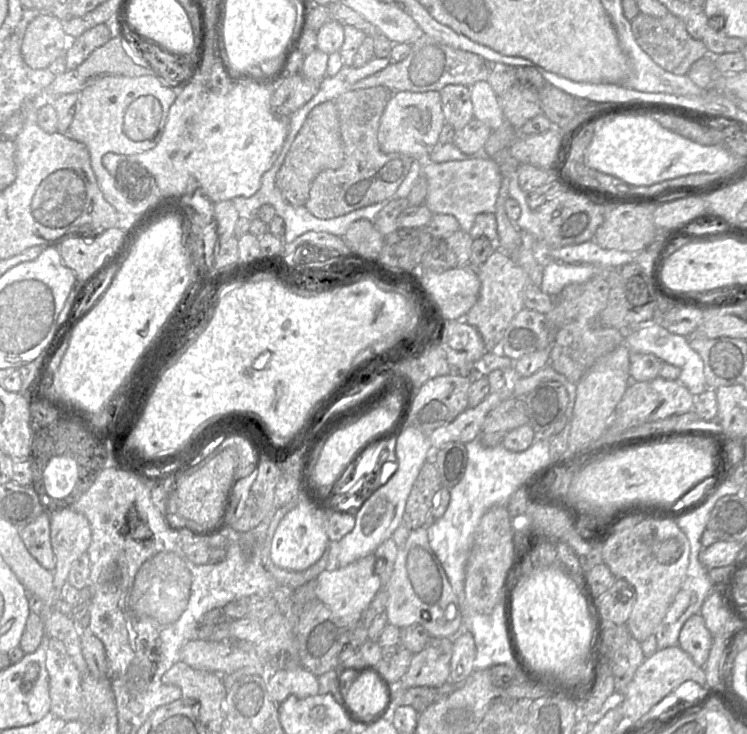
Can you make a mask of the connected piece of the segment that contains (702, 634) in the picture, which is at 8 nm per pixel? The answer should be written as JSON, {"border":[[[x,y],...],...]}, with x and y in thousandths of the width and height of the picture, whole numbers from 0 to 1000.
{"border":[[[937,835],[926,838],[916,849],[908,868],[908,880],[924,892],[934,909],[944,906],[953,875],[954,866]]]}

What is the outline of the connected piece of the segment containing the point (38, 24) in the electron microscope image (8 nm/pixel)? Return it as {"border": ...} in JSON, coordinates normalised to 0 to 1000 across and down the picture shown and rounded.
{"border":[[[55,18],[36,35],[28,72],[40,93],[60,94],[86,75],[91,60],[86,31],[66,18]]]}

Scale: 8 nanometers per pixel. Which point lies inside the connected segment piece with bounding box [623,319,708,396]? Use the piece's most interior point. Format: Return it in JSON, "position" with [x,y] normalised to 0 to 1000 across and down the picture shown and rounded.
{"position":[902,475]}

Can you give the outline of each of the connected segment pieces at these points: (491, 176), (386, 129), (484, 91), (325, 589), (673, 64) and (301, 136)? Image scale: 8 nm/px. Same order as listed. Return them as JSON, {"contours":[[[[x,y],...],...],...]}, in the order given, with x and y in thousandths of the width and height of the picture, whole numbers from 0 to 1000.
{"contours":[[[[641,211],[625,218],[593,222],[566,219],[566,240],[573,251],[568,279],[580,292],[606,294],[621,316],[629,316],[639,293],[663,292],[664,274],[672,248],[671,228],[663,217]]],[[[533,125],[519,138],[509,161],[506,176],[506,195],[514,208],[538,208],[554,217],[570,217],[588,198],[588,184],[596,169],[592,139],[588,125]]],[[[653,110],[637,112],[629,123],[635,162],[649,168],[659,178],[668,174],[676,162],[668,142],[668,132]]],[[[499,755],[477,763],[461,772],[434,777],[424,787],[422,813],[435,823],[465,854],[475,854],[485,834],[493,827],[501,812],[511,802],[507,785],[502,779]]],[[[897,16],[889,23],[876,23],[855,18],[845,29],[845,40],[851,57],[861,69],[863,69],[880,89],[900,101],[920,101],[930,83],[948,75],[945,61],[940,56],[929,53],[921,45],[917,31]]],[[[436,138],[422,144],[411,157],[375,232],[369,237],[369,255],[390,279],[408,281],[420,243],[430,233],[455,229],[459,221],[461,206],[455,184],[452,150],[448,138]]]]}

